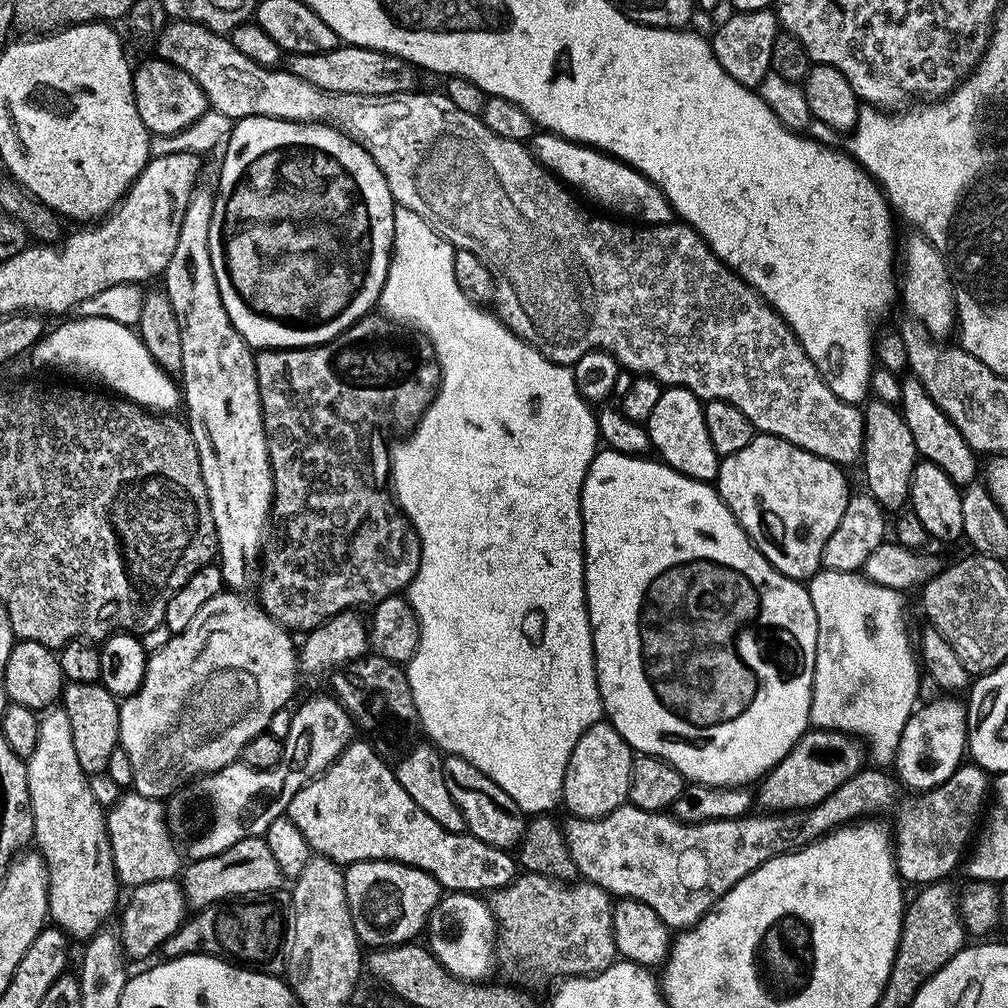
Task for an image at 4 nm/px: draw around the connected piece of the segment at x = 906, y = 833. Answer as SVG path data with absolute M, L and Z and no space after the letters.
M968 762L957 768L956 773L938 787L913 795L916 797L909 802L904 817L896 824L896 840L894 836L894 863L901 881L908 883L909 880L915 886L923 886L948 878L944 876L955 870L960 855L962 860L973 839L972 831L975 830L976 823L979 820L981 823L986 808L984 795L987 792L989 795L989 773L977 768L975 763Z

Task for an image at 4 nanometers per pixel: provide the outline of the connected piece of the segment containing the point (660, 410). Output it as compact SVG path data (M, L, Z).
M665 387L650 413L646 429L648 443L654 450L656 447L655 455L663 463L695 480L715 481L720 473L721 457L714 450L714 442L710 442L710 434L706 434L704 404L693 392L685 388Z

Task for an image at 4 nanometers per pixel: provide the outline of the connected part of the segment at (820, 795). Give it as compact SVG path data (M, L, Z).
M816 726L805 732L786 758L779 760L771 772L759 781L760 793L755 793L754 800L757 805L764 807L761 809L765 813L783 814L813 808L818 802L830 798L830 794L834 794L842 782L861 772L866 764L866 752L861 741L847 731L832 730L828 726Z

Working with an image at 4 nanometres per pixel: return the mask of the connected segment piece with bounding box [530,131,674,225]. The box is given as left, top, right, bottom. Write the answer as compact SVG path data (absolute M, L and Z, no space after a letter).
M546 131L533 135L530 151L537 162L543 164L569 189L577 193L585 192L590 199L597 200L608 208L617 208L621 212L619 213L621 217L635 218L645 225L667 224L673 219L673 210L668 205L662 190L658 190L658 186L654 186L654 182L650 182L638 170L634 170L629 164L622 163L606 152L589 148L587 144L575 144L565 136L555 136L553 132Z

